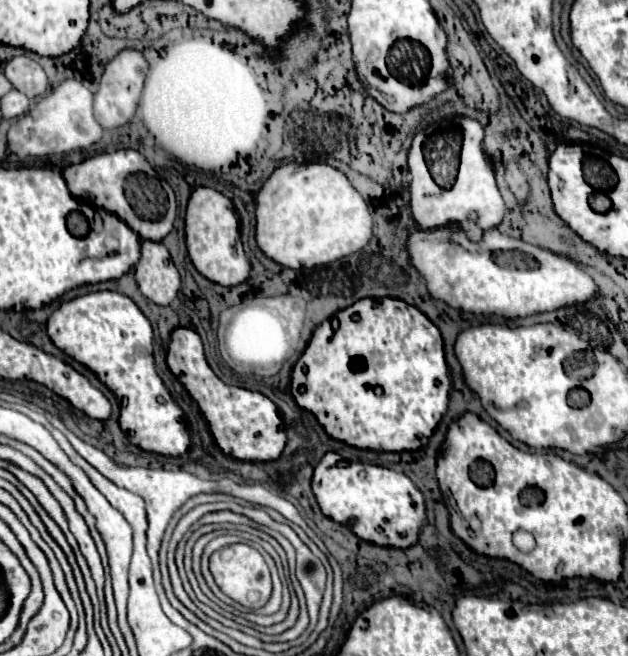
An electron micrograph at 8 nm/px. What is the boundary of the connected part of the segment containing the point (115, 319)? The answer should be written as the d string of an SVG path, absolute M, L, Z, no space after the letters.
M96 291L64 301L48 319L48 337L114 391L122 403L120 427L130 443L144 451L172 457L188 451L190 431L184 423L184 413L154 367L152 325L130 297L118 291Z

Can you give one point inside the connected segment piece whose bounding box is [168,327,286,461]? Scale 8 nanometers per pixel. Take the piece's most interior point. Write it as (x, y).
(246, 425)

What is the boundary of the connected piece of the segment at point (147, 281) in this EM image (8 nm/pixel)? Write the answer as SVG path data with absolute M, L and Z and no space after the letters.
M142 241L142 257L134 269L140 293L156 303L170 305L180 289L180 275L162 243Z

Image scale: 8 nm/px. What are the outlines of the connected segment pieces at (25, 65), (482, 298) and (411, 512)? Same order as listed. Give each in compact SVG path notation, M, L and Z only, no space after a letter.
M14 57L14 59L10 59L6 63L6 77L10 79L10 83L18 91L26 93L30 99L36 99L48 87L44 69L36 61L32 61L28 57Z
M454 225L436 231L420 229L414 235L410 235L408 249L410 249L410 261L426 279L430 295L434 299L446 301L454 309L462 309L468 313L476 313L476 315L494 313L514 319L514 317L530 317L536 313L556 311L560 307L586 305L598 297L598 285L578 263L574 263L568 257L556 255L550 249L528 245L522 239L512 239L508 235L502 235L498 229L486 231L480 243L468 241L466 235Z
M326 453L314 469L312 489L326 517L346 525L360 539L382 547L412 547L424 521L424 497L404 475L370 463L348 463L336 453Z

